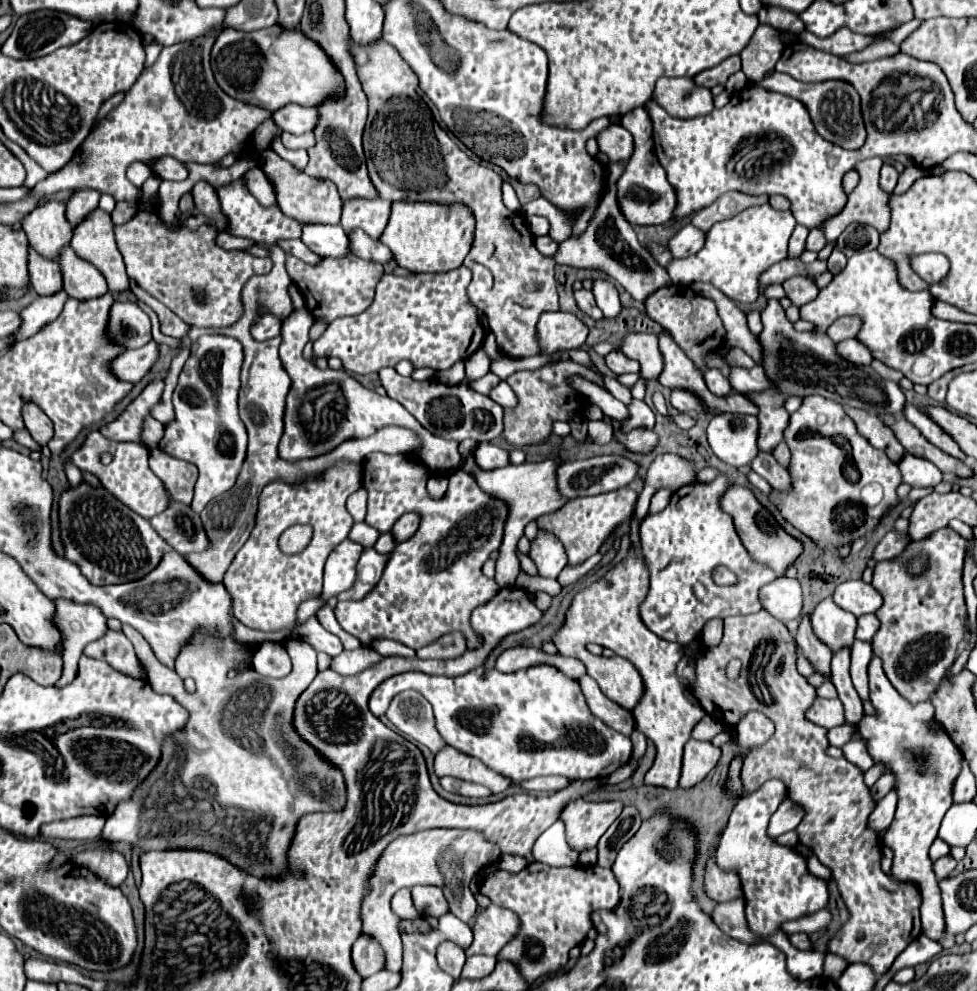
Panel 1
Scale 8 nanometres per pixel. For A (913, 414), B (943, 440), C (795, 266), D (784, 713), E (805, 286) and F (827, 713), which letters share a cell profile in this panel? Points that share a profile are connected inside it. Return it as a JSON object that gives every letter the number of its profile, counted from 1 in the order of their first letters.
{"A":1,"B":1,"C":2,"D":3,"E":4,"F":5}

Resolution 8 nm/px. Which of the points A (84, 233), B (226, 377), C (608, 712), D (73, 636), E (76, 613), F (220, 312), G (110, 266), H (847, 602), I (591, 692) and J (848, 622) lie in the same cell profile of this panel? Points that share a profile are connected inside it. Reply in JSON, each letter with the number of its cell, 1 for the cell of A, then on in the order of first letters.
{"A":1,"B":2,"C":3,"D":4,"E":4,"F":5,"G":1,"H":6,"I":3,"J":7}

